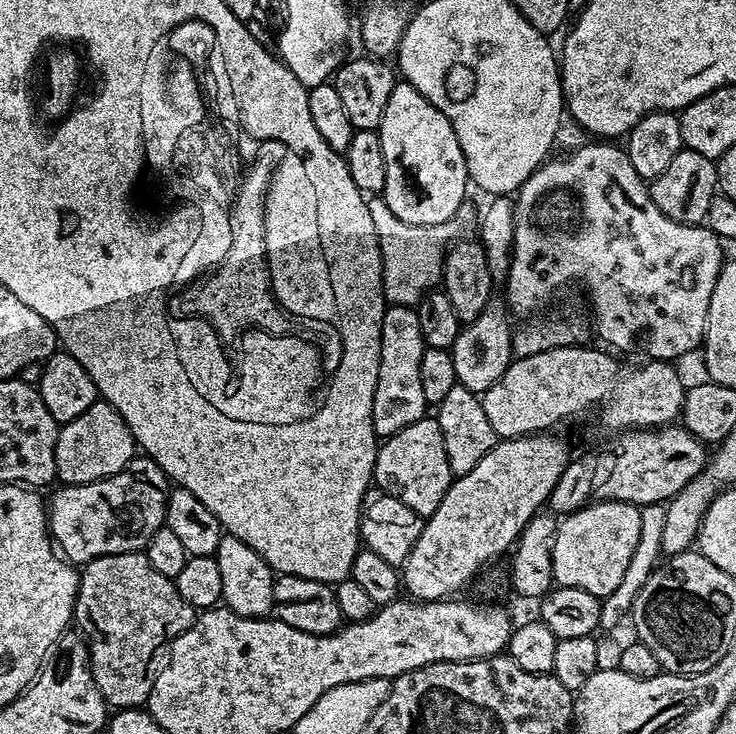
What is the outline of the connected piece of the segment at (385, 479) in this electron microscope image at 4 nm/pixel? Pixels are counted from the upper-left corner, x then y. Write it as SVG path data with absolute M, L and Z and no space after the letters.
M425 414L418 422L387 437L376 449L374 484L387 496L406 502L410 510L427 518L438 510L438 502L446 498L446 490L453 482L450 462L446 462L446 442L442 442L442 426L431 415Z

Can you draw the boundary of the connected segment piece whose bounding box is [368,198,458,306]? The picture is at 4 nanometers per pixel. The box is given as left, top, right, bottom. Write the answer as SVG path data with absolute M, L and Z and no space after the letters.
M382 198L368 200L370 218L374 222L374 234L378 234L378 246L382 258L384 299L389 305L419 305L425 295L441 283L444 275L444 254L449 244L457 239L455 223L434 226L414 226L402 222L386 206Z

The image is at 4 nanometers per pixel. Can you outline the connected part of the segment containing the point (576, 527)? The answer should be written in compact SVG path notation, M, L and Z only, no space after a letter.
M601 500L569 512L557 523L556 537L552 543L552 578L559 587L574 586L601 598L614 594L616 587L626 575L634 546L638 546L638 529L642 526L640 508L621 500Z

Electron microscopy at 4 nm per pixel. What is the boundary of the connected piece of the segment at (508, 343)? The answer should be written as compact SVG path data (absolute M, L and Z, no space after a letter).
M494 294L486 304L486 310L474 322L461 327L458 338L450 349L454 358L454 372L457 383L476 395L481 395L500 380L511 364L513 329L510 330L510 316L507 300L502 294Z

